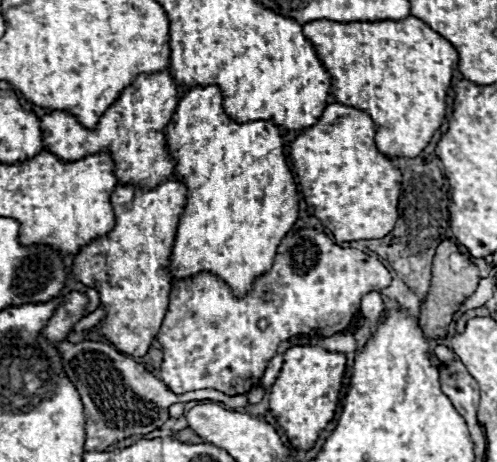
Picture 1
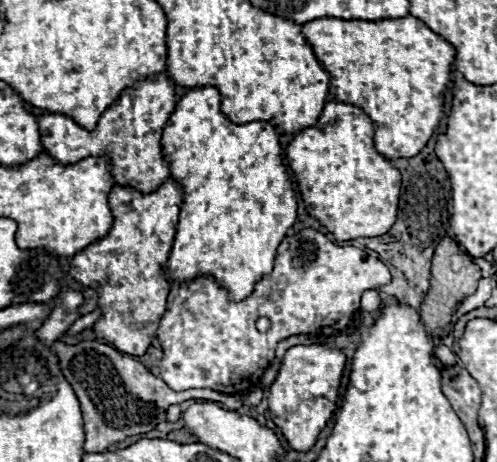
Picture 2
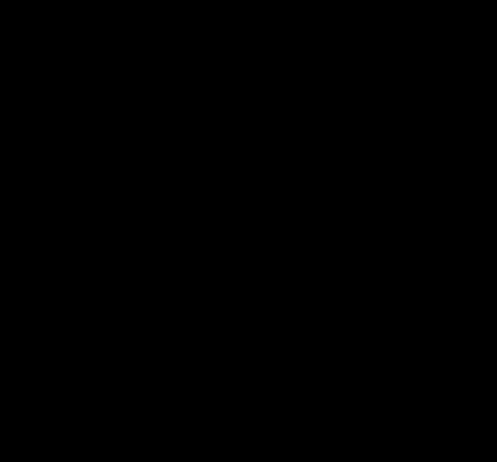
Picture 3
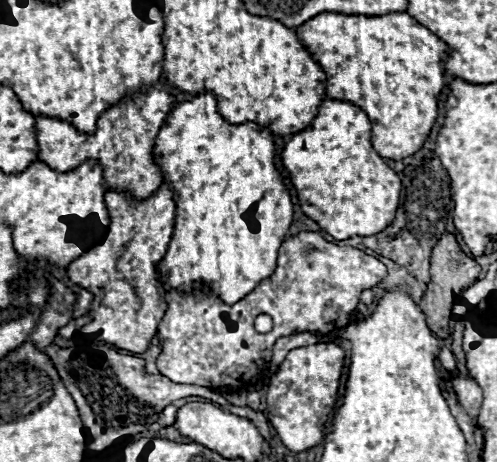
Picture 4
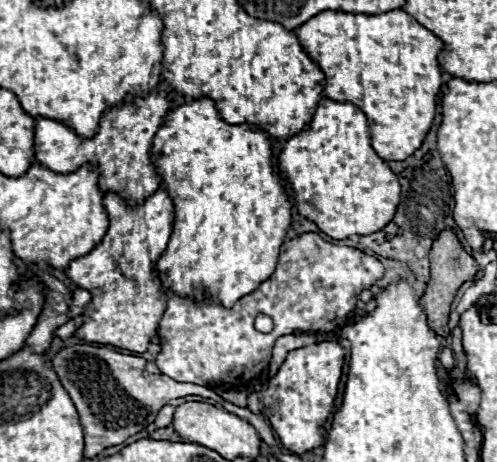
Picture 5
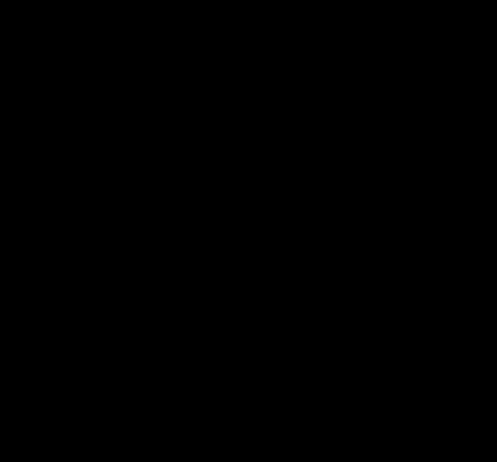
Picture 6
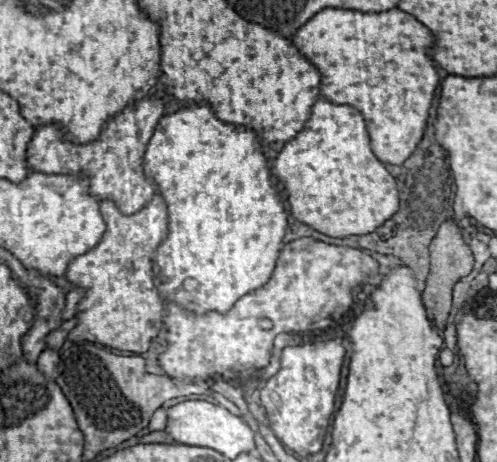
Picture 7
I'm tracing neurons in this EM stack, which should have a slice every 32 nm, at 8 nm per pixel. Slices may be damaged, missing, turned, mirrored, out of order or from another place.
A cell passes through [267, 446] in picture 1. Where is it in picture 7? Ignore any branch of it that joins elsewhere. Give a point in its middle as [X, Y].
[193, 423]

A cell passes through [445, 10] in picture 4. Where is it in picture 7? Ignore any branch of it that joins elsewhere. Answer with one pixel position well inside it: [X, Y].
[479, 5]

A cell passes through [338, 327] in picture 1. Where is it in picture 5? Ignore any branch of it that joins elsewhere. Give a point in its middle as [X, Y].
[316, 285]

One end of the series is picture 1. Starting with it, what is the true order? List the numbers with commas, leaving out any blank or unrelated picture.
1, 2, 4, 5, 7

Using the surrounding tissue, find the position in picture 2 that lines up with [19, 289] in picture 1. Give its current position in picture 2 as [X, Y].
[19, 289]

